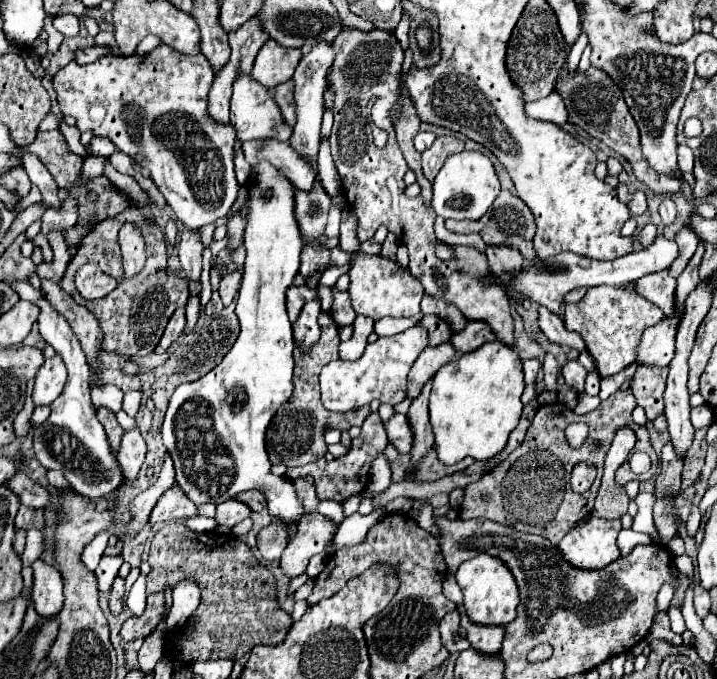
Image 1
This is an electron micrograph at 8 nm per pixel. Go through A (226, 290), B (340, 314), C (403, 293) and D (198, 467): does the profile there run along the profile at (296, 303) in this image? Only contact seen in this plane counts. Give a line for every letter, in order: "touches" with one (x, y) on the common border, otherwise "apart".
A: apart
B: apart
C: apart
D: touches (286, 304)

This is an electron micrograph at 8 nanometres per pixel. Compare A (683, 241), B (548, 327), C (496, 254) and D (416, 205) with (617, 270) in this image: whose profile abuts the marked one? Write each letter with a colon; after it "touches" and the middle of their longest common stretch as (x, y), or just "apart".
A: touches (677, 253)
B: touches (549, 309)
C: touches (510, 274)
D: touches (498, 283)

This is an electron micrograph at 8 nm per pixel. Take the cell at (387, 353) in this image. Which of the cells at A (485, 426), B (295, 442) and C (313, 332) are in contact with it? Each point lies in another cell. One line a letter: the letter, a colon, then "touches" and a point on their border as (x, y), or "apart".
A: apart
B: touches (320, 393)
C: apart

